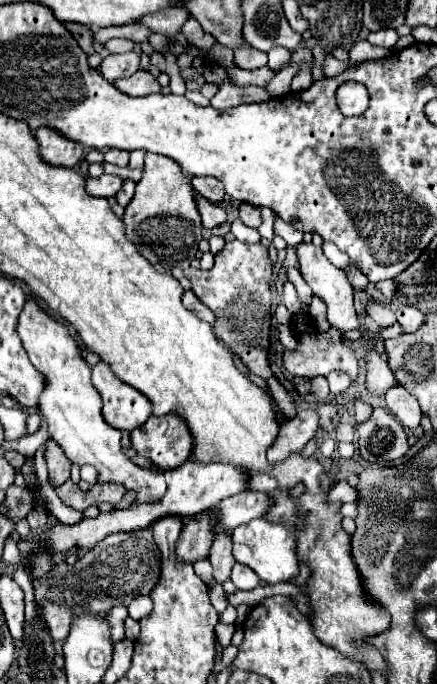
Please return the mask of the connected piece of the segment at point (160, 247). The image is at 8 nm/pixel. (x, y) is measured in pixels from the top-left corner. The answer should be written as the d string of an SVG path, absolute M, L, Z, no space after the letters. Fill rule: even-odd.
M147 152L147 172L135 186L135 196L131 204L125 206L125 236L137 244L141 256L145 256L153 266L165 268L187 268L197 254L201 240L201 218L195 206L195 192L191 188L189 176L181 172L179 164L167 156L157 156Z

